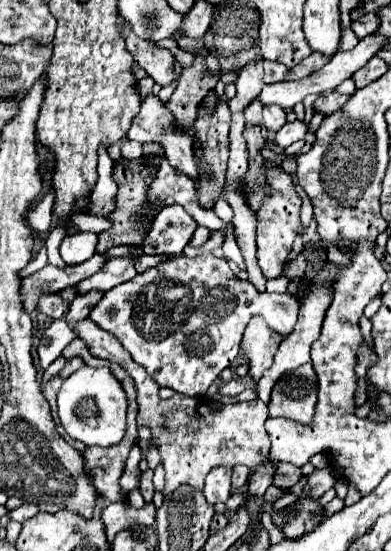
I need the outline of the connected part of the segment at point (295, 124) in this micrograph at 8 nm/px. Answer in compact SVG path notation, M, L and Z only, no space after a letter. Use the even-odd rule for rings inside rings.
M296 119L296 121L292 121L292 123L286 123L286 125L278 131L274 141L276 141L280 147L290 147L290 145L296 143L296 141L304 141L304 137L306 137L306 123L300 121L300 119Z

